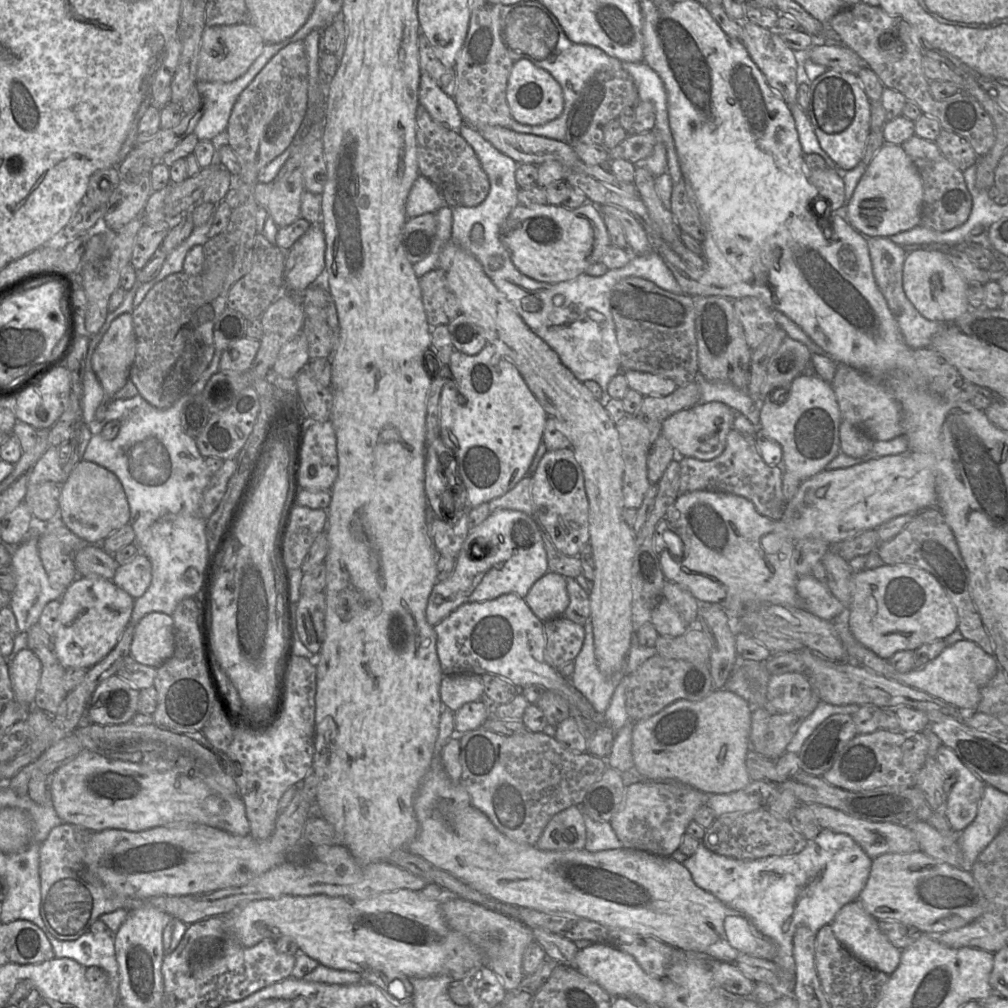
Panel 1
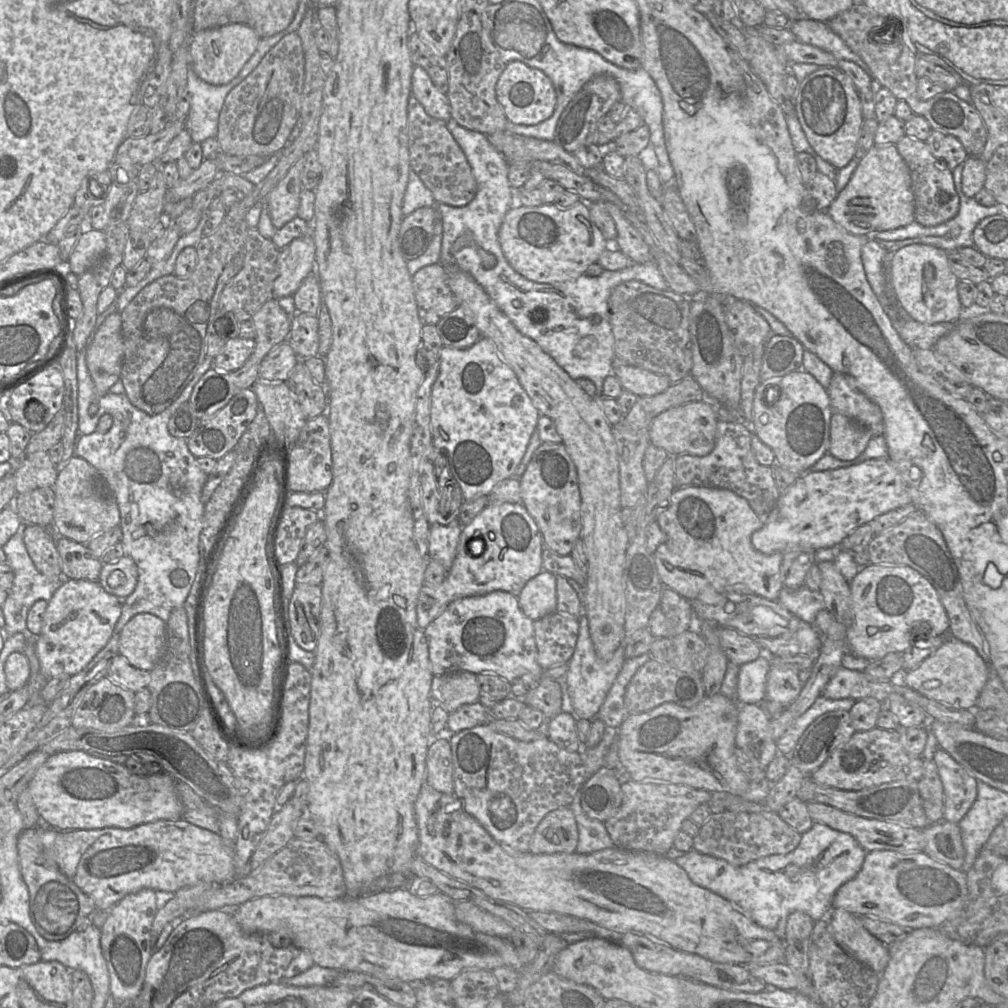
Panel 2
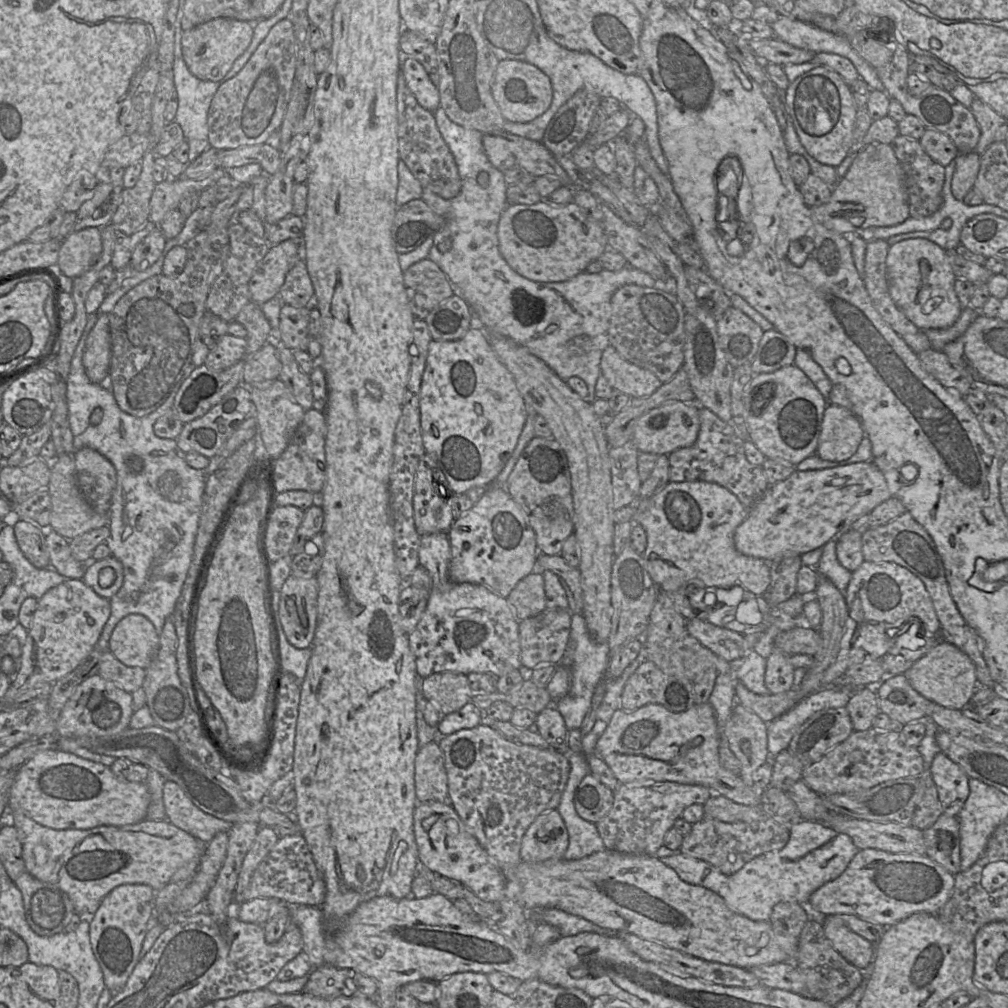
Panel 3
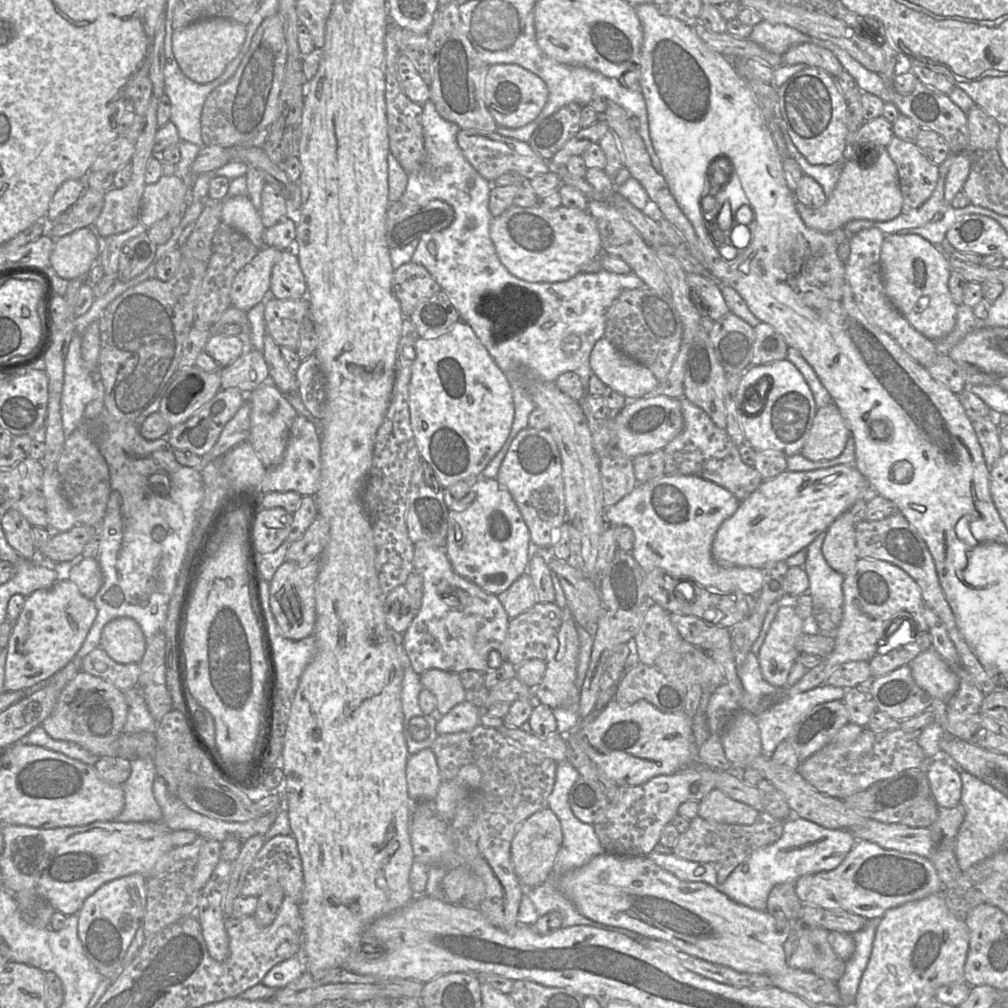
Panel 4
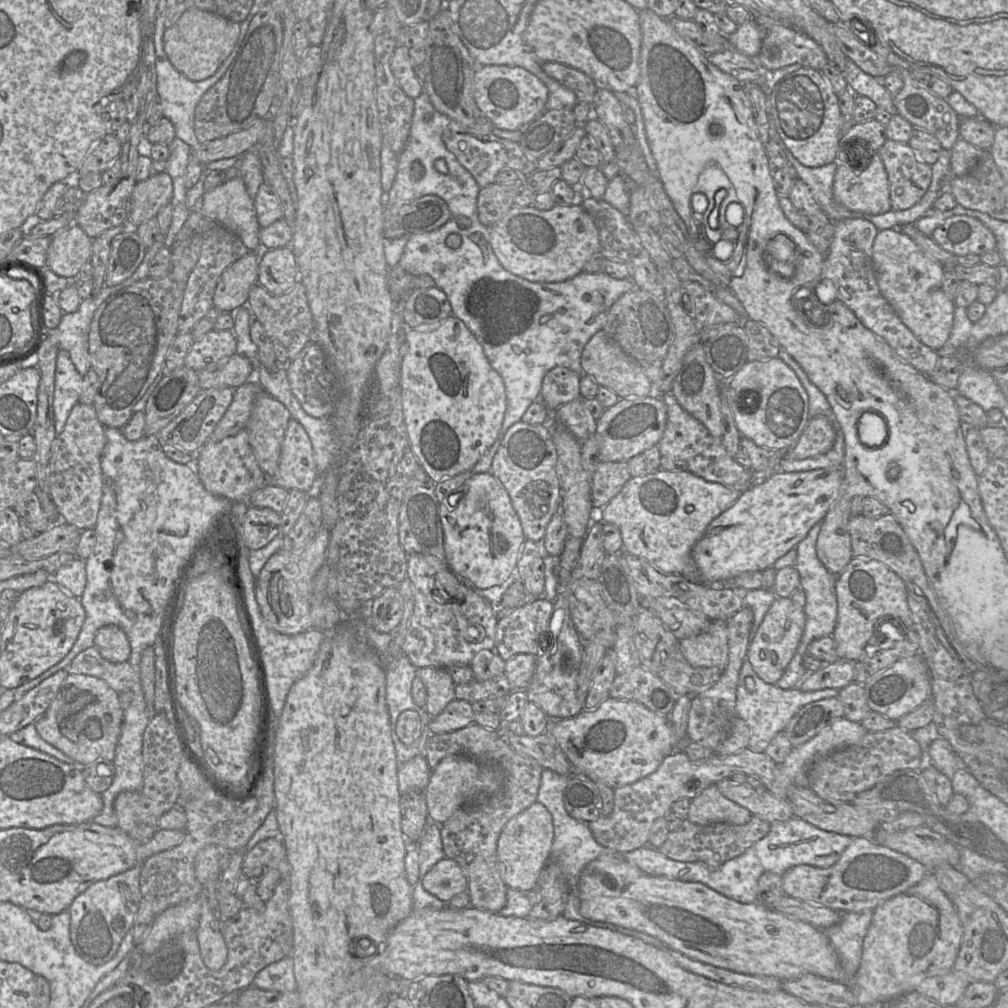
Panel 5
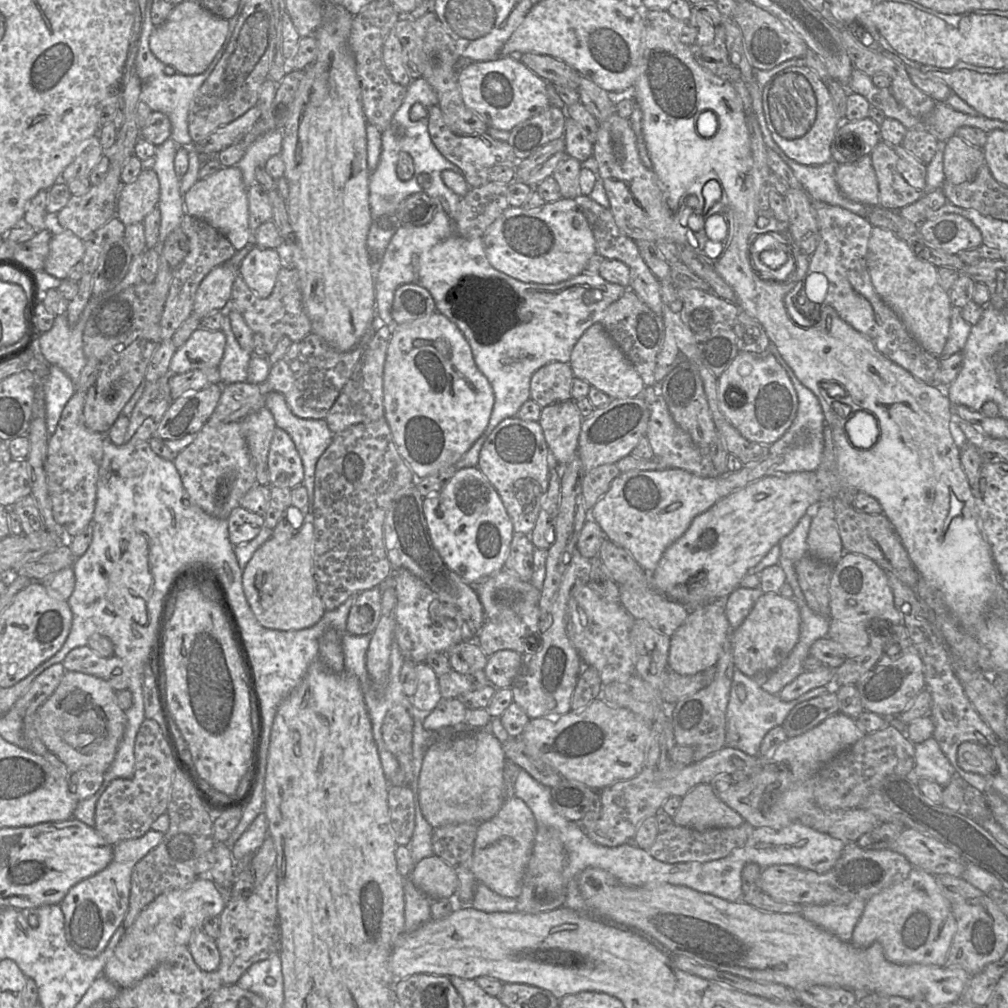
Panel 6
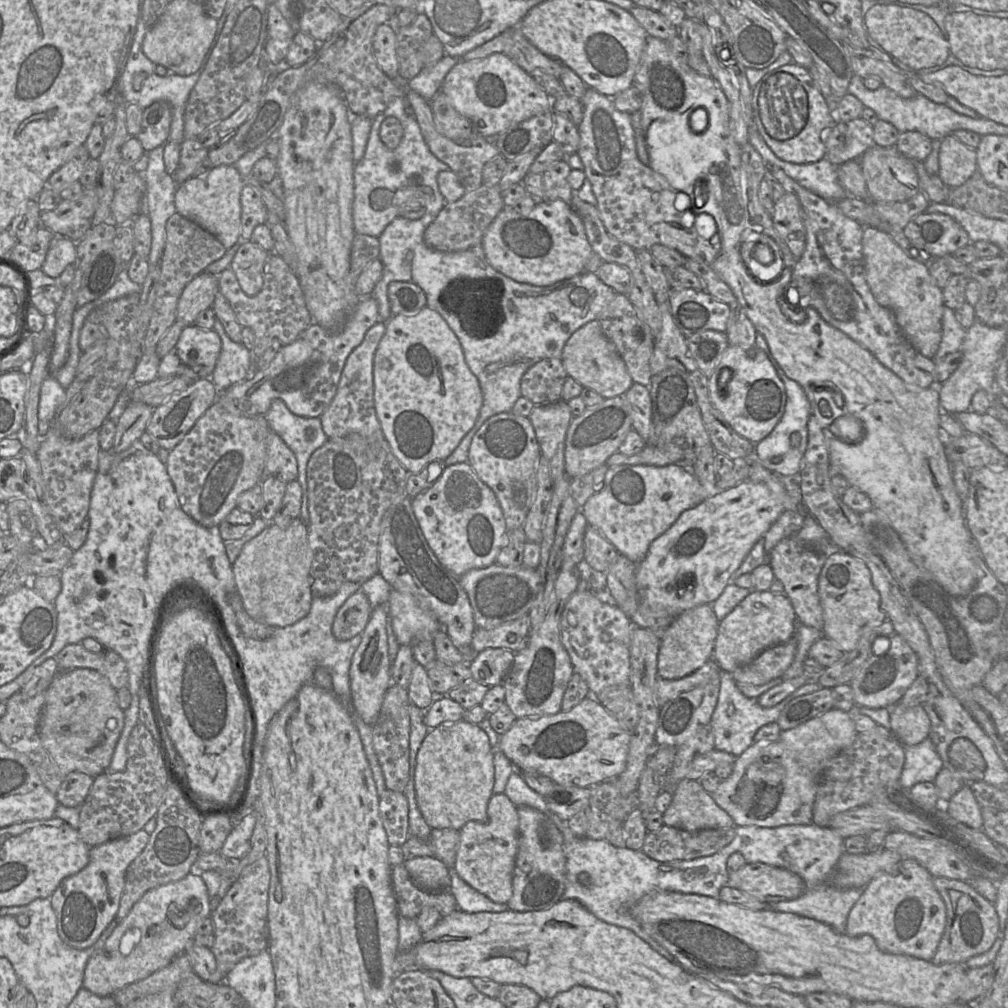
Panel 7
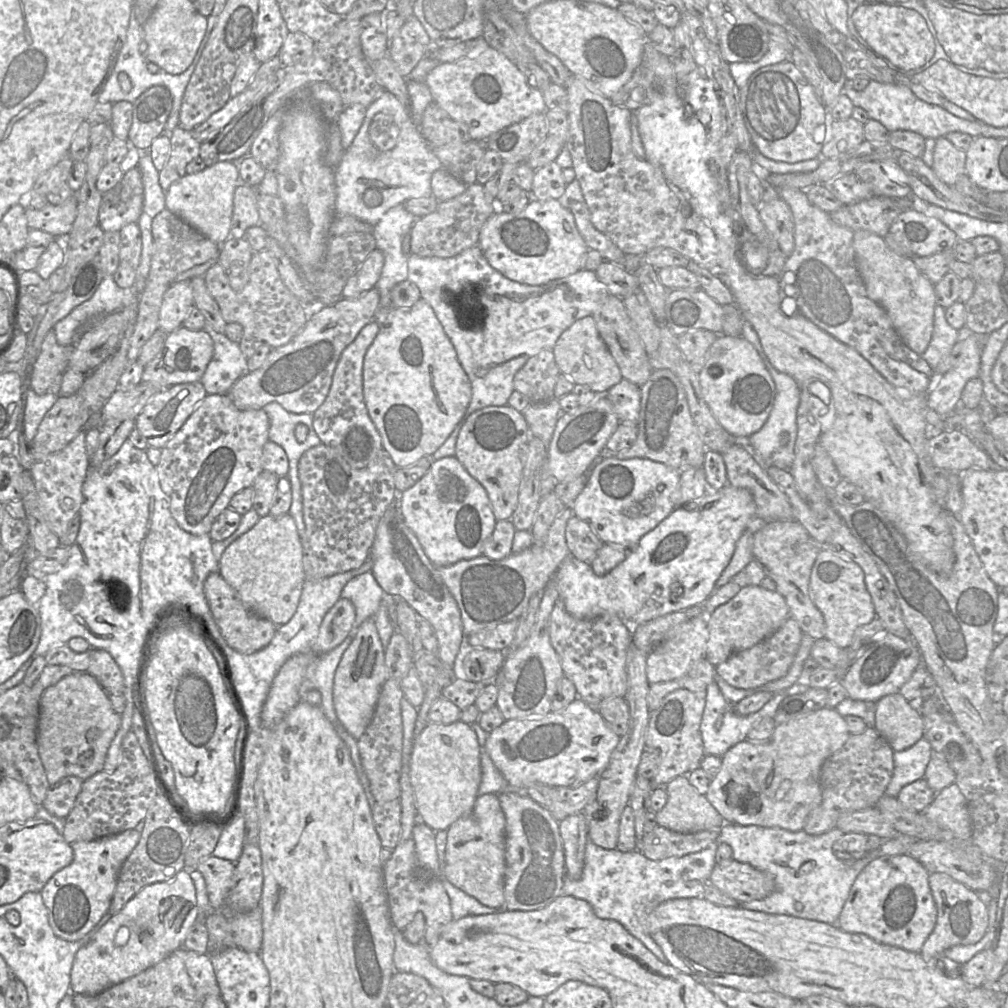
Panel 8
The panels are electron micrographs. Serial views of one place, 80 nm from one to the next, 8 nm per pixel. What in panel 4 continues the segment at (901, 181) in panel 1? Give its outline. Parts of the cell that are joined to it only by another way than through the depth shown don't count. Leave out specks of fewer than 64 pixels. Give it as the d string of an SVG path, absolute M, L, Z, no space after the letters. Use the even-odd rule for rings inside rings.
M870 147L867 154L870 153L874 154L866 155L866 161L863 155L858 154L855 158L843 162L839 180L822 206L810 208L797 202L797 211L807 227L823 233L831 233L852 220L883 222L892 220L902 213L903 197L895 163L886 147Z

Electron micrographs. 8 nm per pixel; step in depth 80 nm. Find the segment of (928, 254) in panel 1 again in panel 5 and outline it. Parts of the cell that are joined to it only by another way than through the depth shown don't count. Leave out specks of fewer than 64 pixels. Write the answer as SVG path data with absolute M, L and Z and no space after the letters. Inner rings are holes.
M899 229L877 232L872 263L877 286L884 299L920 342L938 351L949 338L956 307L942 289L945 268L926 257L916 243Z

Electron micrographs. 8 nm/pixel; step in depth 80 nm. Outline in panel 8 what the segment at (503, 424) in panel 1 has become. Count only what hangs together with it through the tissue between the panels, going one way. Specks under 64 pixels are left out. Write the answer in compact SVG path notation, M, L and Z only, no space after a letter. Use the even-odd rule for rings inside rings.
M423 298L409 308L392 307L381 318L379 331L364 357L363 395L383 448L397 467L411 466L421 458L432 455L465 419L472 395L469 379L453 344Z

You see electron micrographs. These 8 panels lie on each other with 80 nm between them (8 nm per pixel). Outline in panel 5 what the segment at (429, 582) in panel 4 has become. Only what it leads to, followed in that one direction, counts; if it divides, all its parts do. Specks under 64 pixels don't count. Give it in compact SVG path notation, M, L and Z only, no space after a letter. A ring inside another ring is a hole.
M422 554L408 555L407 578L415 588L413 614L407 622L403 652L416 668L470 666L482 650L495 652L497 608L455 575L446 561Z

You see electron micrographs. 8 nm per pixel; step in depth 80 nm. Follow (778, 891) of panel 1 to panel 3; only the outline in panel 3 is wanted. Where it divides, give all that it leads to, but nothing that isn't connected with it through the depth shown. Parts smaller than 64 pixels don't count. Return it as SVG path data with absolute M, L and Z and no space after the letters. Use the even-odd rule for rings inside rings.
M803 819L791 826L789 831L790 839L783 849L753 858L732 875L723 874L704 860L678 852L660 859L675 870L683 881L717 893L735 913L754 921L770 921L773 908L779 902L797 902L808 906L811 894L840 876L859 851L850 836L837 832L822 822Z

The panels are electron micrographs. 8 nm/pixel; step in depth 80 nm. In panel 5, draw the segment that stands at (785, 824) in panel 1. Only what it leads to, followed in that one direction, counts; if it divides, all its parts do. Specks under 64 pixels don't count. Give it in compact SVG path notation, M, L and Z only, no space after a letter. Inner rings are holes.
M753 816L744 825L718 823L698 825L683 820L681 826L670 831L666 841L658 850L666 857L680 862L702 862L711 868L718 868L725 862L743 854L747 849L764 838L771 829L771 823Z

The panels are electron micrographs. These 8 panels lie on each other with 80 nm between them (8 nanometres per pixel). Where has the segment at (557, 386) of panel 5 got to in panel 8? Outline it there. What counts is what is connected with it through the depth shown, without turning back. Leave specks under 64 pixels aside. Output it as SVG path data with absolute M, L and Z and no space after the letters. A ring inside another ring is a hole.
M543 350L529 358L515 374L514 389L525 395L531 403L546 402L553 399L555 385L560 374L552 350Z

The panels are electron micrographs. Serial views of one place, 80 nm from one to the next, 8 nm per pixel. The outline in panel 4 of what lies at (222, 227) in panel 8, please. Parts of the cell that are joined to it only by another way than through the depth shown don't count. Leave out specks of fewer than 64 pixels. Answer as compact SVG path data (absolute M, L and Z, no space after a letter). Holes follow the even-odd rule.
M228 196L224 199L221 217L224 223L243 233L257 248L265 247L265 227L248 196Z

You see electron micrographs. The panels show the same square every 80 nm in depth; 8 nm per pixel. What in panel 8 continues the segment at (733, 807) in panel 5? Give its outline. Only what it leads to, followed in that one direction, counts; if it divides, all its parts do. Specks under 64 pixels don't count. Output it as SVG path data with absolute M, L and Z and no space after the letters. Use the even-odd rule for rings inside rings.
M678 776L664 786L668 799L665 806L656 813L658 826L679 833L696 833L711 829L720 829L726 822L721 814L711 805L705 795L693 787L687 776Z

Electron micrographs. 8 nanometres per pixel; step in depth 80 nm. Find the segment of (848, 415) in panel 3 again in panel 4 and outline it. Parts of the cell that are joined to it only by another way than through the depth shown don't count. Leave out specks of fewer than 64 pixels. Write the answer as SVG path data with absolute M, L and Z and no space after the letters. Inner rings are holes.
M832 402L817 410L800 454L811 461L831 460L844 451L849 438L849 428Z

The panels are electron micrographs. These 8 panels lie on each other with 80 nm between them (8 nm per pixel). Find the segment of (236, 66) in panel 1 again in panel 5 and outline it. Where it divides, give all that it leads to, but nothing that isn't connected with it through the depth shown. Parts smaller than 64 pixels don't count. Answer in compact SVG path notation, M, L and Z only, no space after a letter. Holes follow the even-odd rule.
M190 8L163 33L163 48L173 66L186 78L202 81L214 75L232 53L241 32L239 22L216 13Z

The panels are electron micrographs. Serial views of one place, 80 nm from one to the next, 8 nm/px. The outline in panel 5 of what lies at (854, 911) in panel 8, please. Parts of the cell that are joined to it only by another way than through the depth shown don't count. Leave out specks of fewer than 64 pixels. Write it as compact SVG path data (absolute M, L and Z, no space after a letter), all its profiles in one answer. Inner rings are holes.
M928 872L921 881L904 893L898 894L872 910L872 919L863 939L860 967L849 982L856 997L857 1007L894 999L915 991L925 978L953 971L963 931L957 911L950 899L939 888L937 879Z

